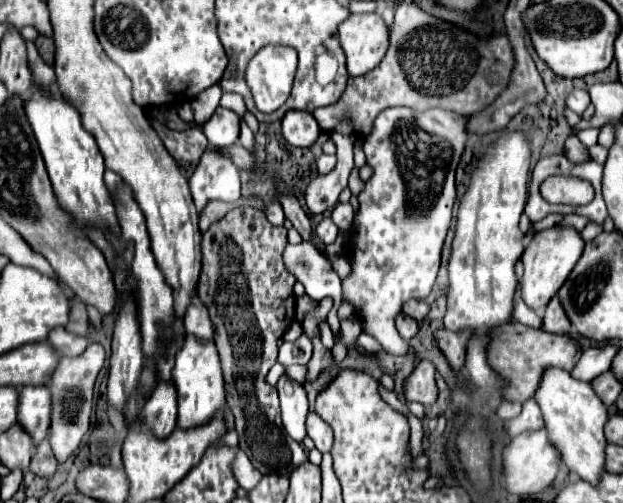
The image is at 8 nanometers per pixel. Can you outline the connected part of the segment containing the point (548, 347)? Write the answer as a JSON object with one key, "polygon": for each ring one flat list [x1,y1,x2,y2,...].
{"polygon":[[507,322,491,330,491,340,487,344,487,362,503,380,507,380,507,388,503,388,503,400,523,402,533,398,543,368,559,366,563,370,571,370,579,358,577,342,567,334,547,334,543,330,535,330,523,326,519,322]]}

